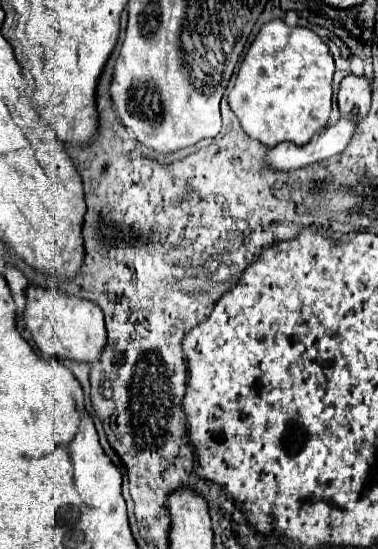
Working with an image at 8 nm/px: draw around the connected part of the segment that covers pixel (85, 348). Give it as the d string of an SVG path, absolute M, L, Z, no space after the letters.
M28 287L24 321L26 321L26 329L32 333L38 349L44 355L56 355L56 357L82 361L82 363L94 363L102 357L102 351L106 349L106 343L108 343L104 315L100 307L94 305L92 301L70 297L58 291Z

